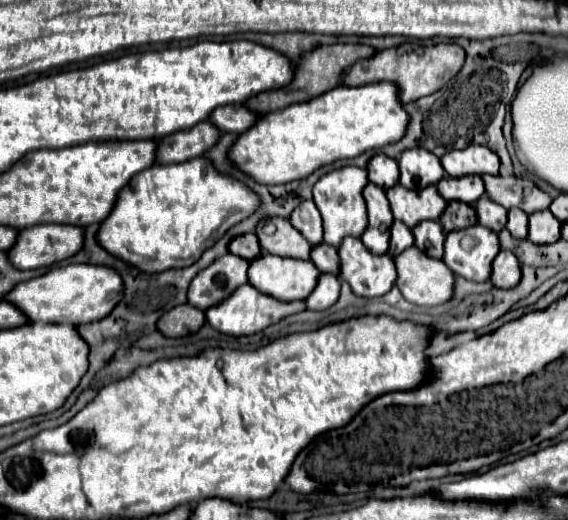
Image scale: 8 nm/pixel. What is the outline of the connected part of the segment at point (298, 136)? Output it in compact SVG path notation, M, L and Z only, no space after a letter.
M376 82L364 86L338 86L328 94L314 98L312 102L302 102L296 106L288 106L284 110L276 110L272 114L264 114L258 118L252 130L238 136L230 150L232 162L246 174L250 174L256 182L262 184L286 184L292 180L304 180L314 170L328 166L336 160L356 158L366 150L378 150L380 146L390 146L404 138L410 124L410 116L400 102L400 88L394 82Z

